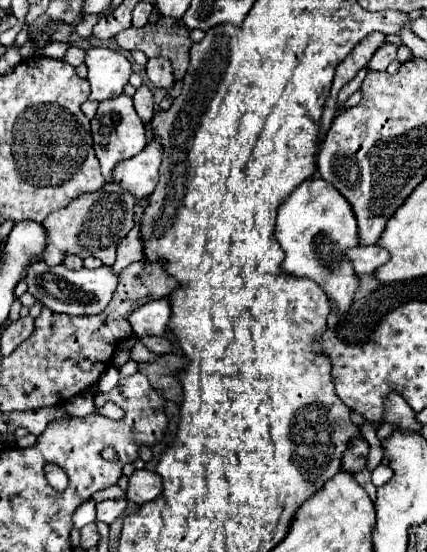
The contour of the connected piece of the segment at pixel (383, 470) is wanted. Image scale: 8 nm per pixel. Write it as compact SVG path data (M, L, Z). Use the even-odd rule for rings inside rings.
M378 465L378 467L372 471L372 483L374 483L376 487L384 485L386 481L390 481L390 477L392 477L392 469L390 469L388 465Z

